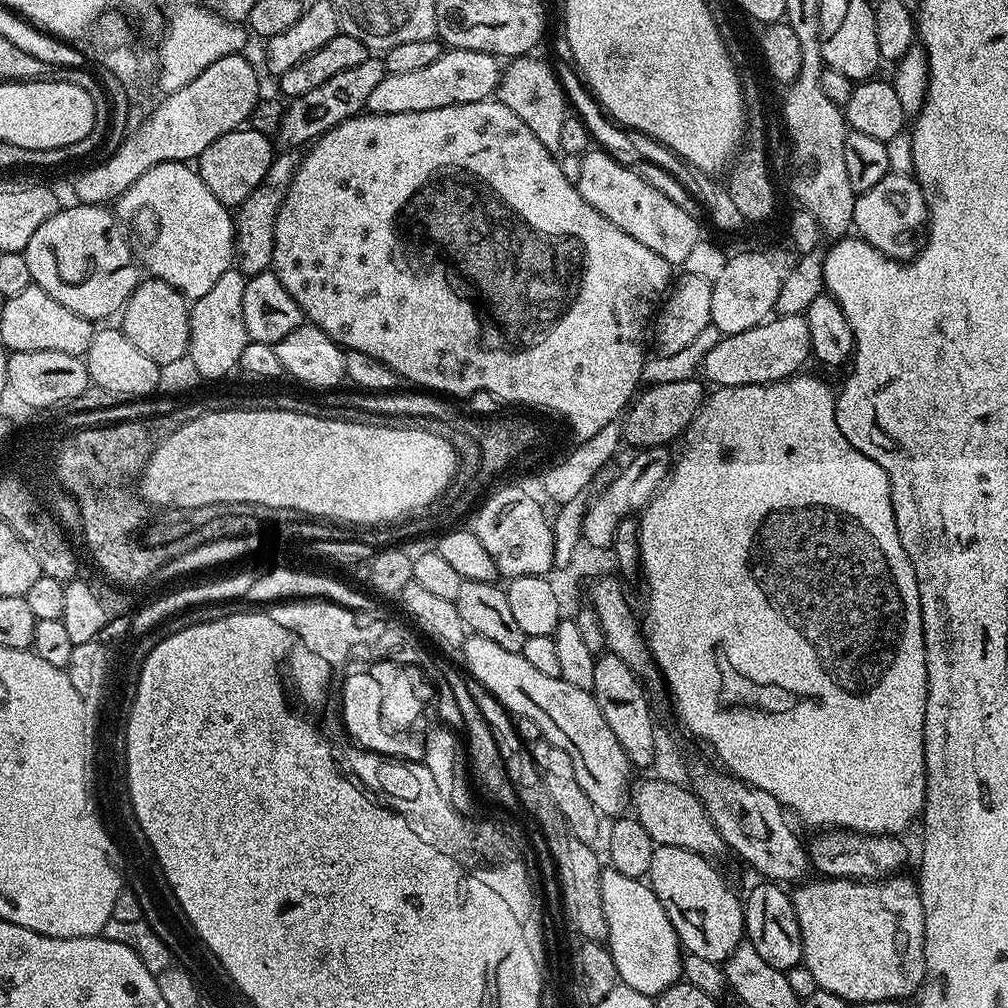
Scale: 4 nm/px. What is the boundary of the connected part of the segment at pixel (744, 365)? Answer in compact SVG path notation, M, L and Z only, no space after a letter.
M803 315L768 318L744 333L725 335L705 354L702 363L703 379L721 388L744 388L749 384L775 384L799 373L810 360L808 321Z

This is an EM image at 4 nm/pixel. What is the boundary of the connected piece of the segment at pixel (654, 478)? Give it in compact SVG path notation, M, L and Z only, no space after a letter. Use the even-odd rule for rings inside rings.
M661 446L637 451L637 456L608 485L597 496L591 497L583 516L583 541L593 546L613 546L618 524L627 516L636 516L643 512L644 507L656 497L656 493L668 479L668 473L674 463L673 453L668 453L668 450L667 447Z

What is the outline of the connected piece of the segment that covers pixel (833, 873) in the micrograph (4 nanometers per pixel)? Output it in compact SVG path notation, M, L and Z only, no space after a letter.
M824 830L806 844L811 867L833 880L882 880L899 873L908 860L908 848L895 835L869 836L847 830Z

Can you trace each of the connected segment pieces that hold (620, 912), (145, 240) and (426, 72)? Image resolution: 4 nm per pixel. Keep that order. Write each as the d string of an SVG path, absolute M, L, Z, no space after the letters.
M608 866L601 871L602 910L606 913L608 939L606 947L614 958L614 966L620 975L619 983L653 998L660 996L670 986L681 983L685 953L680 939L662 910L662 902L643 879L626 878Z
M163 160L139 176L115 201L114 211L130 233L132 251L143 271L153 280L174 286L189 301L210 294L214 282L233 267L236 254L236 226L229 205L210 194L199 171L183 160Z
M448 48L430 66L409 70L407 74L385 74L370 93L367 111L378 114L406 114L418 110L438 110L442 106L463 106L466 102L487 100L500 87L502 64L485 52Z

